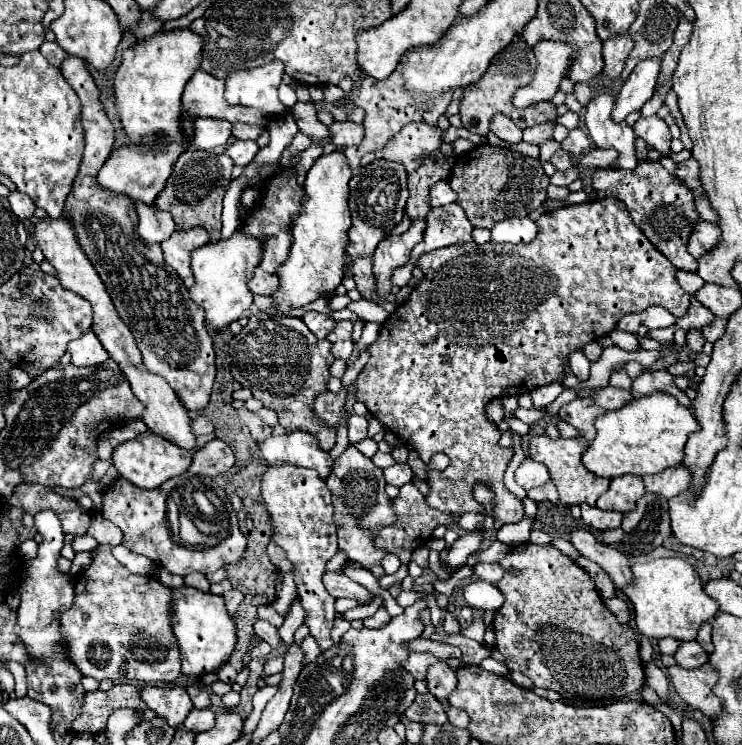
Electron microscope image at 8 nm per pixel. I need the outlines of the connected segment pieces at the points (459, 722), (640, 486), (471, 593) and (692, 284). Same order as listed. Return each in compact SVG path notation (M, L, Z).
M448 707L448 721L452 723L452 725L456 725L456 727L462 727L462 729L466 729L468 727L468 723L470 723L470 717L462 711L462 709L456 709L456 707Z
M622 475L612 479L610 489L600 495L596 507L604 509L604 511L632 511L636 509L636 503L642 499L644 495L644 483L640 477L636 475Z
M474 581L468 587L464 587L464 599L472 609L476 609L480 613L496 611L504 603L502 591L486 581Z
M678 271L676 273L676 277L678 277L678 283L682 285L682 289L684 291L688 291L688 293L696 293L706 281L698 275L698 273L688 273L688 271Z

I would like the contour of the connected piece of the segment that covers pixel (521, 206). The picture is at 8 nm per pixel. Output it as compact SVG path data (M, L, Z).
M480 145L470 153L458 155L452 173L450 185L456 191L456 203L466 211L474 227L492 227L500 219L526 217L546 201L548 177L542 171L538 159L532 159L522 153L508 151L504 147Z

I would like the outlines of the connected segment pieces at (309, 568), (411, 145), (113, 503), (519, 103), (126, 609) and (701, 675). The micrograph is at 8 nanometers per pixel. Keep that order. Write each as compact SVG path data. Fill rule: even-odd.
M274 463L268 465L266 473L262 475L262 497L272 525L270 539L286 553L286 559L294 565L292 575L306 613L304 625L310 629L310 635L316 639L320 651L328 651L332 647L330 631L336 611L334 599L322 583L322 573L326 561L332 559L338 551L336 525L332 517L332 495L326 487L326 481L320 479L316 471L296 467L292 463Z
M408 123L396 137L386 143L382 157L402 163L406 171L416 171L424 157L432 155L442 145L442 139L444 131L438 127L426 123Z
M116 479L106 491L104 491L104 505L102 515L104 519L118 525L124 533L124 547L128 547L134 553L146 555L154 563L162 565L170 573L176 575L188 575L192 571L200 571L204 575L218 571L220 567L226 567L230 563L238 563L244 557L246 551L246 537L238 529L236 517L224 517L224 523L228 523L228 535L216 543L216 547L180 547L176 539L172 539L172 531L168 531L168 495L176 491L176 483L180 479L168 481L158 489L140 489L126 479Z
M540 41L532 47L532 51L538 59L538 69L532 77L532 83L518 89L512 97L512 105L520 109L552 99L572 59L572 47L568 47L566 43Z
M98 545L90 555L92 565L74 585L76 601L60 621L70 659L84 677L98 681L174 681L180 675L180 651L168 617L172 589L152 575L132 575L112 555L110 545Z
M708 663L694 671L682 669L678 665L668 667L668 677L674 685L674 691L680 695L682 701L688 703L688 707L702 711L708 719L712 719L712 715L720 715L720 699L712 695L712 683L716 683L716 671L712 671Z

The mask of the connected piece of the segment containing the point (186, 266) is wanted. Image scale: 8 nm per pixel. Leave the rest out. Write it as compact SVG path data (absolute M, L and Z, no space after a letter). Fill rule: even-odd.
M194 227L190 231L174 231L164 243L162 243L162 251L164 251L164 259L170 267L174 267L174 271L184 279L192 275L190 269L190 253L202 245L206 245L208 233L200 227Z

